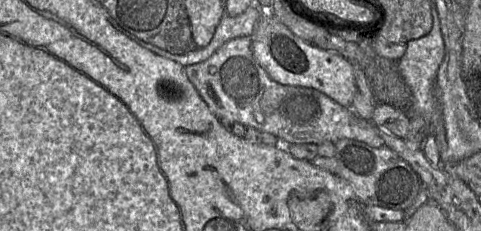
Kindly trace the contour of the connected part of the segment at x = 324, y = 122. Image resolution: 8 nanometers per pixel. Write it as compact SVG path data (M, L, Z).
M252 37L231 39L207 60L184 68L190 82L220 121L236 121L245 127L271 133L281 145L319 145L325 141L335 143L341 139L363 142L375 148L384 145L377 127L356 115L351 108L340 105L316 89L274 81L255 59Z

